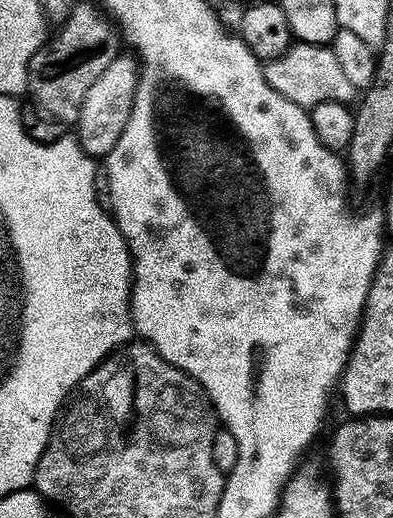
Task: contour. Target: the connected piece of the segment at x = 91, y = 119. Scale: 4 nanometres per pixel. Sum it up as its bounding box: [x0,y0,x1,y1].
[77,55,139,159]

